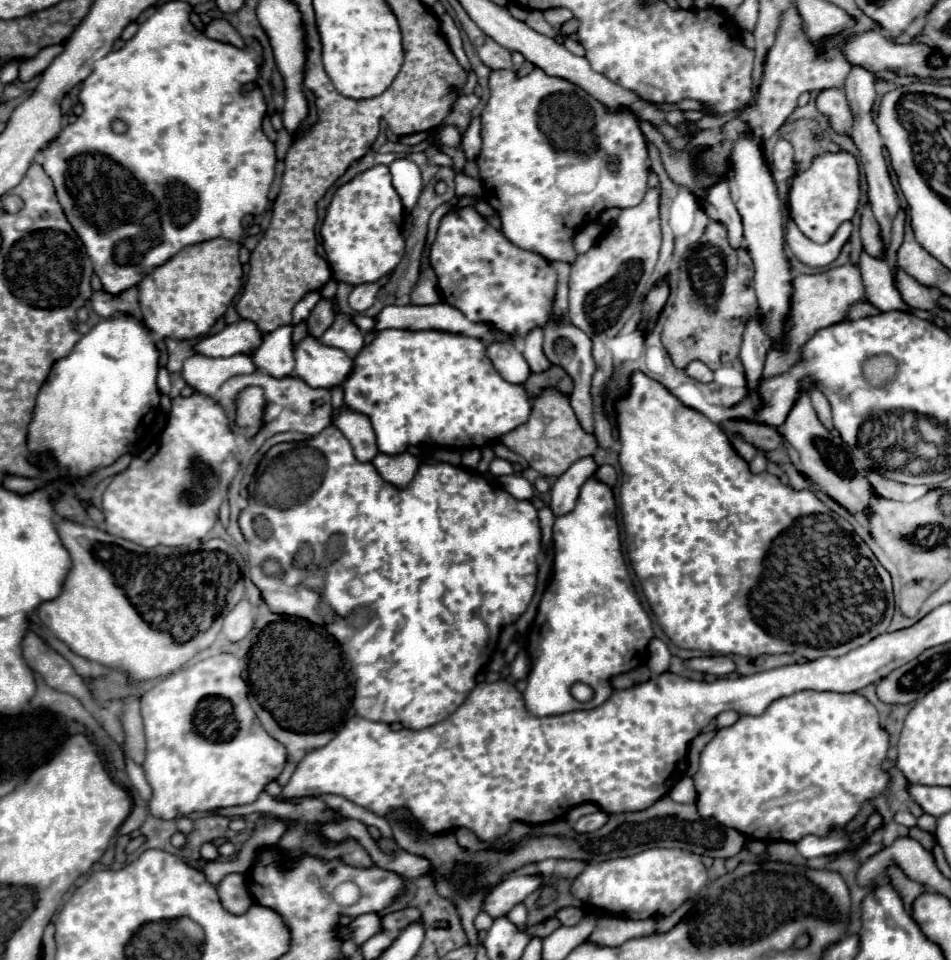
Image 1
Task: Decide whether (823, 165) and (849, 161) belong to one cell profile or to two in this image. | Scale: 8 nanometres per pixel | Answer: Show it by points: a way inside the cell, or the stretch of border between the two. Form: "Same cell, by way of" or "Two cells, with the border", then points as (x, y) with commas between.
Same cell, by way of (837, 159)

